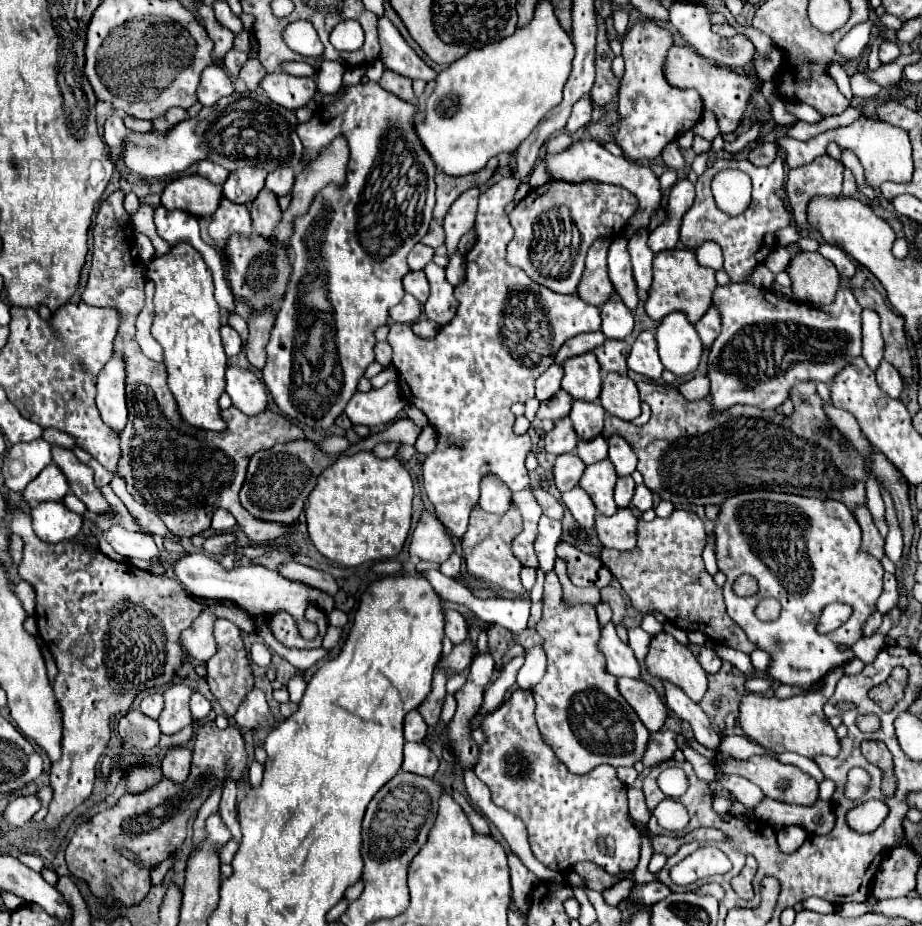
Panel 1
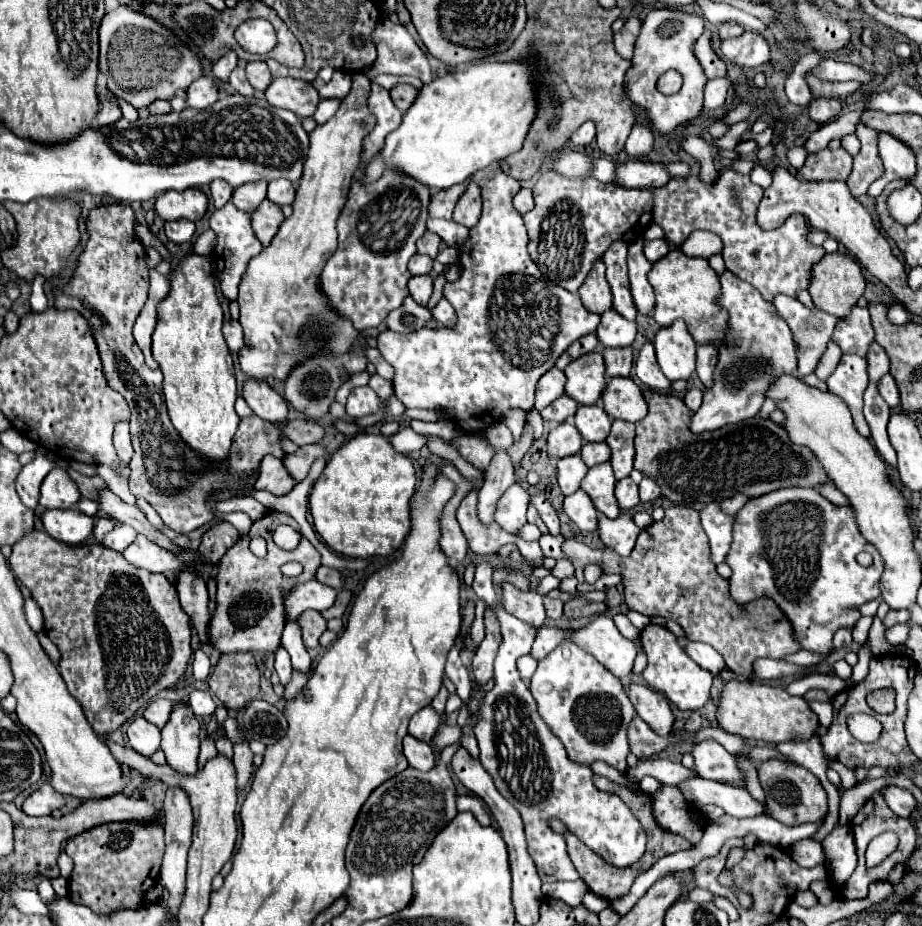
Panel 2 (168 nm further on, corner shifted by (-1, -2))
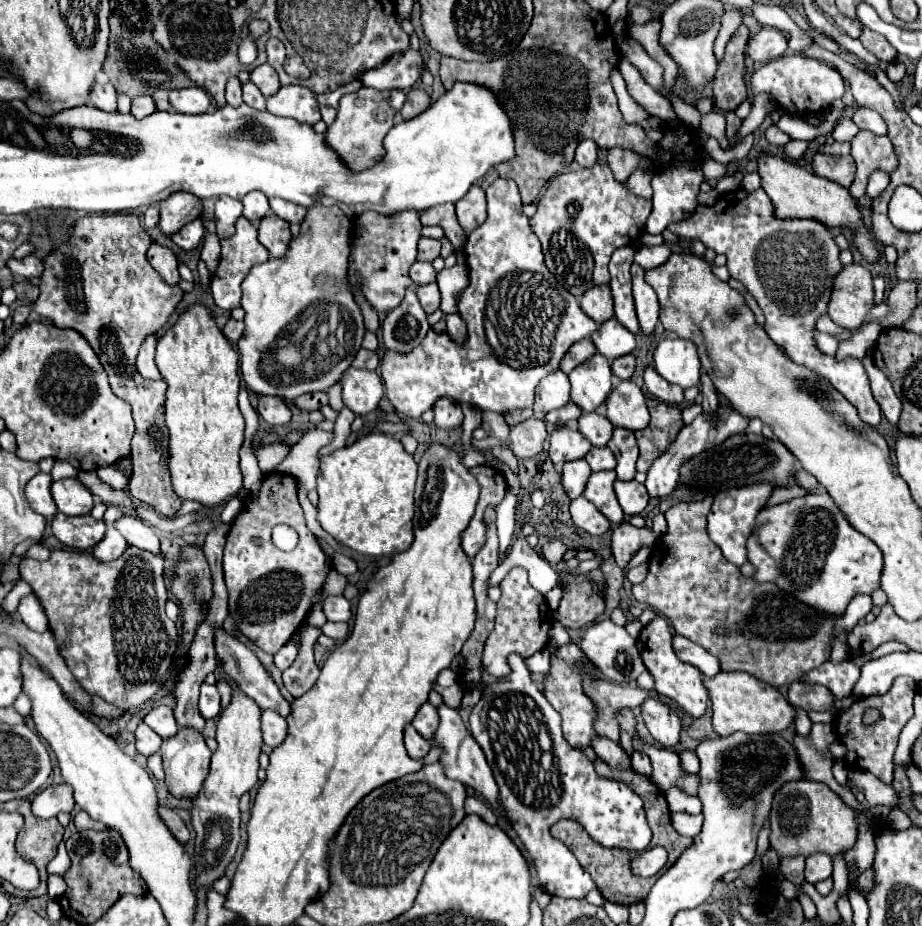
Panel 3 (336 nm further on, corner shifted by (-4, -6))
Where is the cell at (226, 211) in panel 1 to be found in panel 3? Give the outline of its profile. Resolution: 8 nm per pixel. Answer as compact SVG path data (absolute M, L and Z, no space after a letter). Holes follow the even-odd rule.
M240 219L236 223L236 233L232 237L228 237L228 241L222 241L222 259L220 259L220 265L212 277L212 297L214 297L214 303L220 307L220 309L234 309L234 307L240 307L240 299L242 299L242 281L246 279L248 271L258 265L258 263L264 263L270 259L270 253L266 247L260 245L260 241L256 239L256 227L248 221L248 219Z

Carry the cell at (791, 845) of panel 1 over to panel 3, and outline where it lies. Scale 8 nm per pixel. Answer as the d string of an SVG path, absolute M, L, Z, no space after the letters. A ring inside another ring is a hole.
M814 853L806 859L806 881L810 885L816 885L818 881L824 881L832 875L832 857L826 853Z

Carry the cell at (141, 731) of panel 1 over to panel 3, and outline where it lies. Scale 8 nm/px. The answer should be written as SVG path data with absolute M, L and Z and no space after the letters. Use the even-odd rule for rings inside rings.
M140 723L138 729L136 729L136 749L138 749L138 753L148 757L148 755L156 753L160 749L160 745L162 745L162 739L156 737L156 733L146 723Z

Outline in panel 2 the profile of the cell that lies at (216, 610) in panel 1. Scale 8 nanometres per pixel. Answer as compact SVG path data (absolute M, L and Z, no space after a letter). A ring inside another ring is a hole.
M269 511L263 519L255 521L251 525L251 531L249 535L245 537L239 537L239 541L225 553L225 557L221 559L221 565L219 565L219 575L217 575L217 595L215 595L215 611L211 615L211 621L209 621L209 627L207 627L207 637L209 637L209 647L217 653L231 653L231 651L263 651L263 653L269 653L269 651L275 651L279 645L281 645L281 631L283 631L283 625L285 625L285 613L283 613L283 601L281 601L281 593L285 593L289 587L293 587L295 583L303 583L303 581L309 581L313 579L317 567L321 565L321 555L319 551L309 543L309 539L301 537L301 543L297 545L297 549L293 551L285 551L281 547L275 545L273 541L273 531L275 527L279 525L291 525L291 527L297 527L299 531L299 525L293 517L285 515L285 513L277 513L277 511ZM253 537L263 537L267 541L267 557L265 559L257 559L251 549L249 549L249 541ZM289 561L297 561L303 565L303 573L299 577L285 577L279 569L283 563L289 563Z

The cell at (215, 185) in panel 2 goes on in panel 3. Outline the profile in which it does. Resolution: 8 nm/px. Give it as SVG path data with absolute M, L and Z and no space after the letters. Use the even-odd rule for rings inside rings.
M220 197L214 211L216 235L218 239L226 239L234 235L234 225L242 217L242 203L232 201L232 197Z

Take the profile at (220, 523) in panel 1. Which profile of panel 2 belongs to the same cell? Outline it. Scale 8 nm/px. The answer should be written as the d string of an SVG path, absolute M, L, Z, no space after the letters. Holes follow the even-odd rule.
M231 497L227 499L227 501L219 501L219 503L217 503L217 511L219 511L219 513L244 511L250 516L252 522L255 522L266 514L267 509L253 497Z

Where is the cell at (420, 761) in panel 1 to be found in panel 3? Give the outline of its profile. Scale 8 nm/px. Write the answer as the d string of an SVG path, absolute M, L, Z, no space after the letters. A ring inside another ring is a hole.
M412 725L404 727L404 743L406 743L408 755L414 759L420 759L430 751L430 741L426 741Z

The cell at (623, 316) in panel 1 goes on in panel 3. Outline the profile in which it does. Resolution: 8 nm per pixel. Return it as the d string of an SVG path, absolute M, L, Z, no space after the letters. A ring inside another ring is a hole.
M614 317L608 319L606 323L602 323L592 333L592 343L596 345L596 351L610 361L620 355L632 353L636 347L634 335L628 329L624 329L624 325L620 325Z

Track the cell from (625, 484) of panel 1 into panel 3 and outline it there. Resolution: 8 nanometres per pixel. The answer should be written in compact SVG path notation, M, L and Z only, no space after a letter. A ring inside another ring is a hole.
M614 481L614 491L620 501L620 507L626 515L638 515L648 505L648 493L646 487L638 481Z

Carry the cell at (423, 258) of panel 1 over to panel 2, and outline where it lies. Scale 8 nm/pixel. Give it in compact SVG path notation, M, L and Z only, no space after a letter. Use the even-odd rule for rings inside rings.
M415 253L409 261L409 271L411 275L425 275L425 273L431 273L431 265L433 265L433 259Z

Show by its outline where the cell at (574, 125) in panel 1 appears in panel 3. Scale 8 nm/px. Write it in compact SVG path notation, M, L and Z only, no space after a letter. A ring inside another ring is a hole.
M586 139L586 141L582 141L580 145L578 145L578 149L576 149L576 157L574 157L576 161L578 161L578 165L580 167L592 167L596 161L598 161L598 145L592 141L592 139Z

